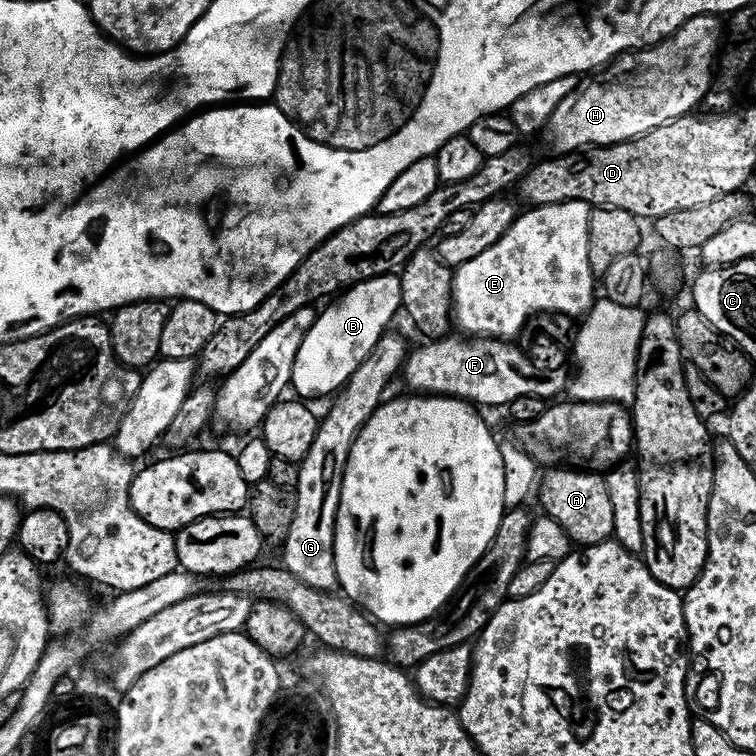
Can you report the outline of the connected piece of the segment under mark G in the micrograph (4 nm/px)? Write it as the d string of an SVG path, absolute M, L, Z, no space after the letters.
M385 330L377 344L364 361L358 366L343 384L343 387L335 393L332 405L328 413L316 425L314 442L310 442L310 450L306 450L303 460L298 464L298 482L294 489L296 509L294 510L294 522L290 522L290 530L286 534L282 545L284 551L283 567L290 574L297 576L299 580L310 585L310 587L332 590L337 587L336 563L334 562L334 530L336 529L336 511L340 501L342 490L342 478L346 470L346 462L350 454L350 446L358 434L358 430L368 421L370 414L385 399L384 387L392 380L392 375L401 371L402 365L410 351L407 344L398 333L393 330Z

